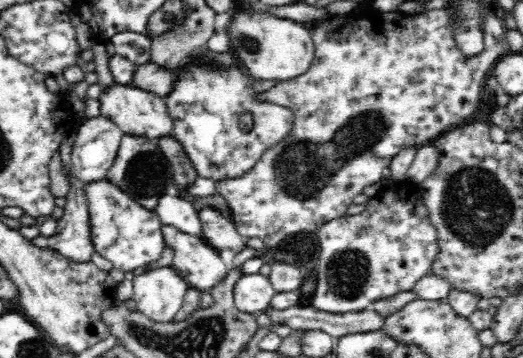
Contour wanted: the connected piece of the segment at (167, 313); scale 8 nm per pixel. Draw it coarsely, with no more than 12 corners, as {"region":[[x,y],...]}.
{"region":[[171,266],[134,273],[131,297],[155,322],[174,321],[191,288]]}

